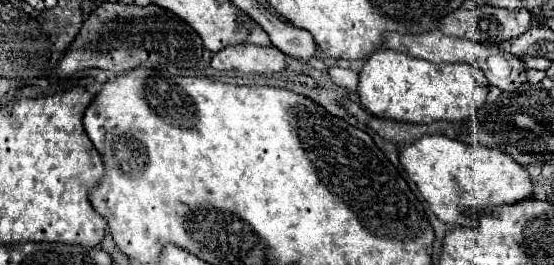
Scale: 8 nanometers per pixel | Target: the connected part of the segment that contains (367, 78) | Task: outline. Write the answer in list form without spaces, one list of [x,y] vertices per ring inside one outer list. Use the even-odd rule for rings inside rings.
[[[387,47],[373,51],[365,59],[357,87],[361,105],[369,113],[381,119],[409,123],[467,119],[485,103],[487,91],[487,77],[471,63],[431,63]]]

